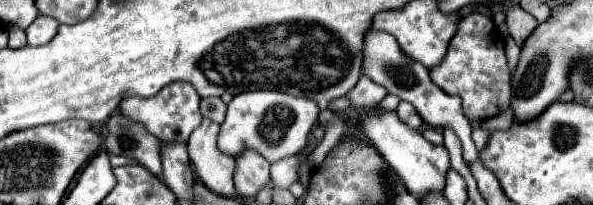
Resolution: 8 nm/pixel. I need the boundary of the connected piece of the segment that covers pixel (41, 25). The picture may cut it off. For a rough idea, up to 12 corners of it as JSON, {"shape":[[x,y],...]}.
{"shape":[[37,16],[25,30],[29,46],[47,44],[57,34],[57,20]]}

